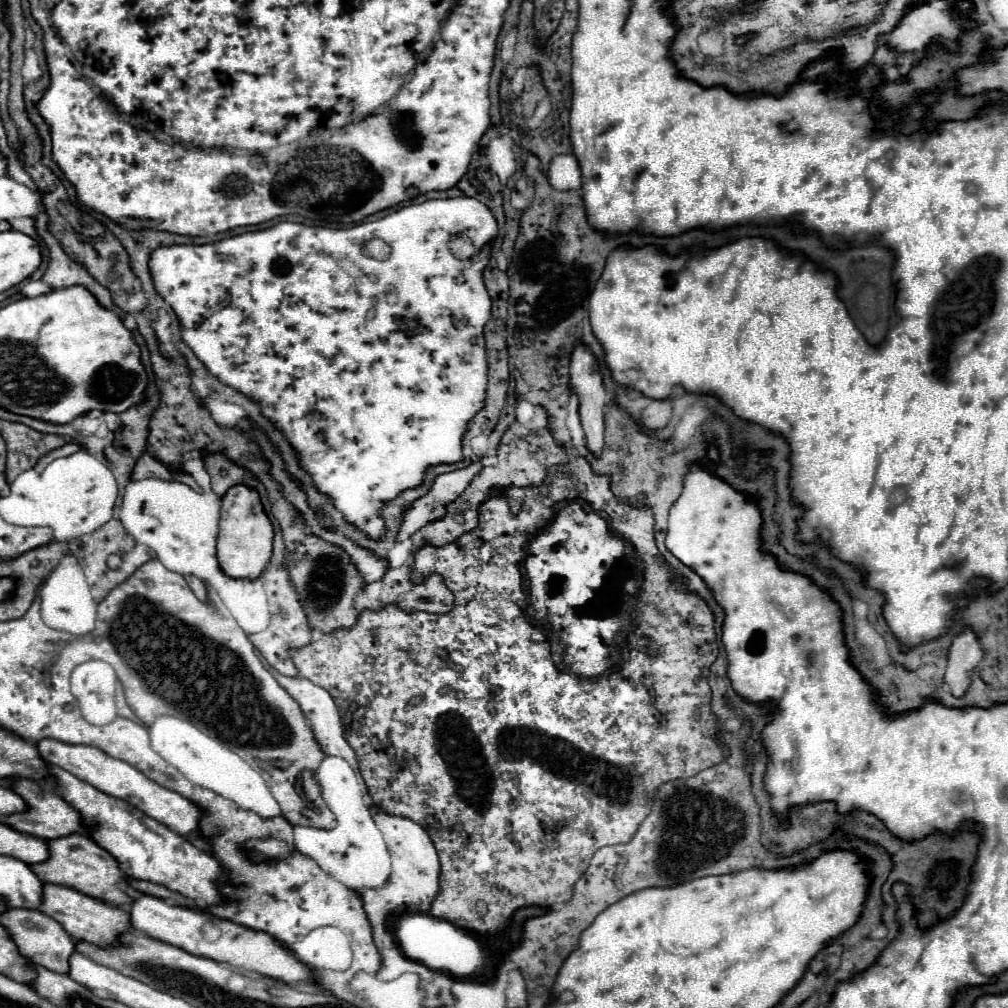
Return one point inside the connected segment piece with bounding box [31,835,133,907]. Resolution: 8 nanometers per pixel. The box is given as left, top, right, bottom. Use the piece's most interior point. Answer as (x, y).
(78, 862)

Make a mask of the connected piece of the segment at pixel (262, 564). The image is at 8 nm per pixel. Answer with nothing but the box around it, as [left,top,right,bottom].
[217,485,273,579]

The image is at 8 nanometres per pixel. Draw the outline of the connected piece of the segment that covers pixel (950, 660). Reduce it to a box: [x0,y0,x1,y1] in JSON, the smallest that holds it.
[945,627,983,697]

